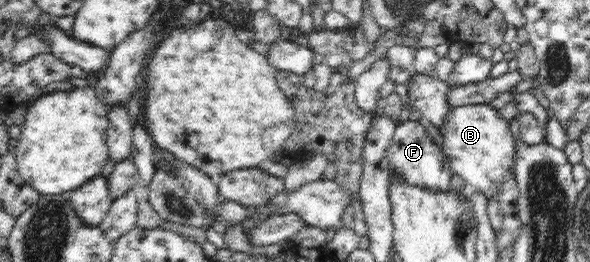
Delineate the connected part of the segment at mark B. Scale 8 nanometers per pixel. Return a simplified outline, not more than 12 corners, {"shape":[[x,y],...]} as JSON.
{"shape":[[490,104],[453,108],[442,150],[469,190],[497,199],[515,137]]}

